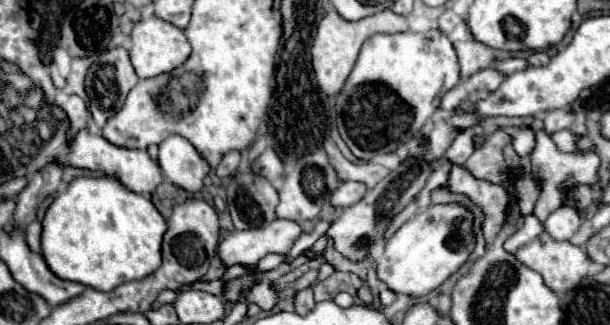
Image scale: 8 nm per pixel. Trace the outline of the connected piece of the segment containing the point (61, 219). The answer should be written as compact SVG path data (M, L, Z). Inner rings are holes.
M73 178L67 190L51 202L41 226L43 260L61 280L109 292L123 282L141 280L161 266L165 218L147 196L127 190L115 178Z

